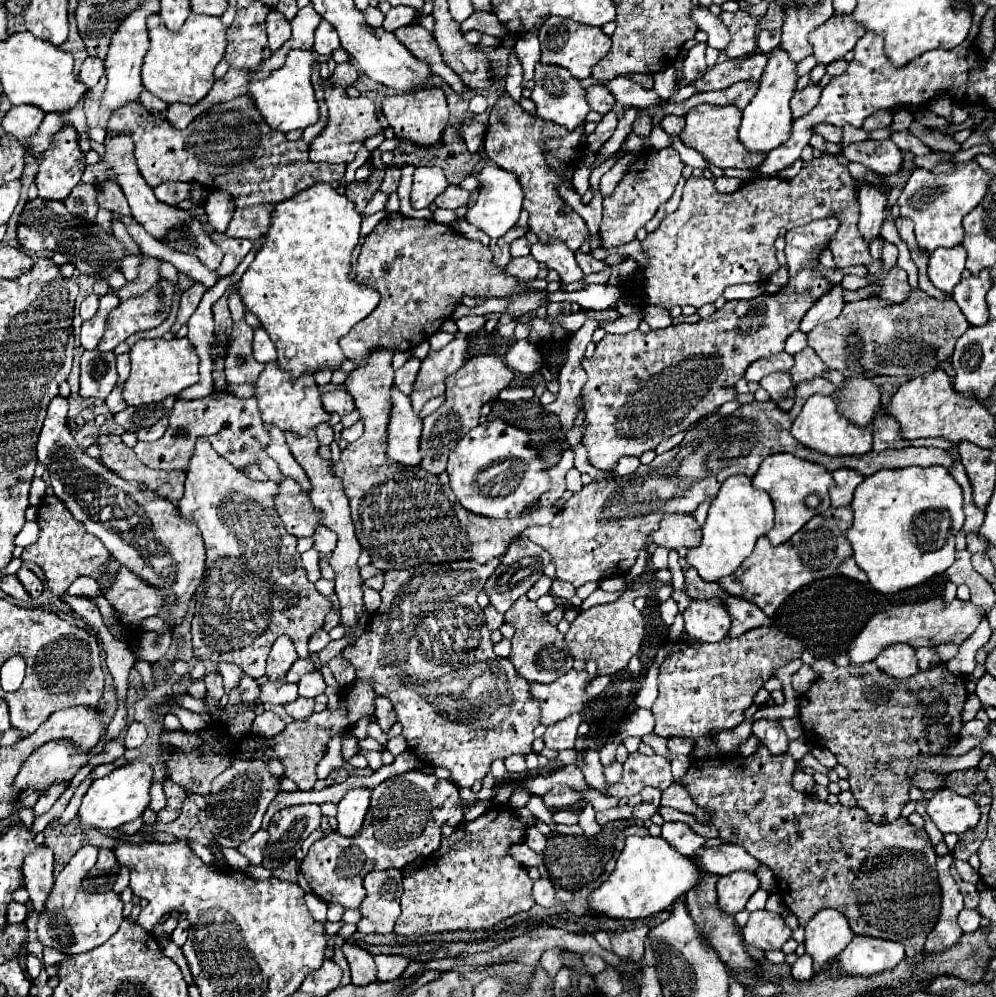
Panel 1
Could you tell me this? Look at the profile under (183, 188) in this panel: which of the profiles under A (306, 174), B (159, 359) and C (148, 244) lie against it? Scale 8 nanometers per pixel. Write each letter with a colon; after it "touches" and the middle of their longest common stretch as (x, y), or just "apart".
A: touches (173, 180)
B: apart
C: apart

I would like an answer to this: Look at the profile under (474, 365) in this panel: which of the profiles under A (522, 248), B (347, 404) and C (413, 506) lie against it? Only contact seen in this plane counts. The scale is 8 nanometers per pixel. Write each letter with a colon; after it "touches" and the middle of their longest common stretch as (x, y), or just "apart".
A: apart
B: apart
C: touches (428, 471)

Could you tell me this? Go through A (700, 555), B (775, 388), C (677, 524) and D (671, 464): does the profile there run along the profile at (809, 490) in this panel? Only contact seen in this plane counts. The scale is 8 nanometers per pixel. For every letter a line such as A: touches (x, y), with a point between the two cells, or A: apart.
A: touches (771, 502)
B: apart
C: apart
D: touches (794, 455)

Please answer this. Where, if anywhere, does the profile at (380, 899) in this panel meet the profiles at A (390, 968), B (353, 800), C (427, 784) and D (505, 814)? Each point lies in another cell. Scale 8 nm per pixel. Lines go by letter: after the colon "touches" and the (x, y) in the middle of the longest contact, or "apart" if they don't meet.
A: apart
B: apart
C: touches (369, 873)
D: touches (399, 905)

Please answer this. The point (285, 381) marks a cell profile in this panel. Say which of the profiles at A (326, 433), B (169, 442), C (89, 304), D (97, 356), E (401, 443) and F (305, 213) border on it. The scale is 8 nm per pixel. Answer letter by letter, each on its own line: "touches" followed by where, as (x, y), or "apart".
A: touches (319, 425)
B: touches (260, 413)
C: apart
D: apart
E: apart
F: touches (291, 373)

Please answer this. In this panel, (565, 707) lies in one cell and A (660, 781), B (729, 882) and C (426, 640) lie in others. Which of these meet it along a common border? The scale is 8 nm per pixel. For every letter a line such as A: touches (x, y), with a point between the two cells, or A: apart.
A: apart
B: apart
C: touches (534, 699)

